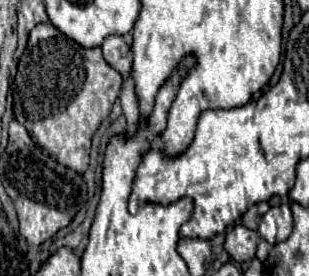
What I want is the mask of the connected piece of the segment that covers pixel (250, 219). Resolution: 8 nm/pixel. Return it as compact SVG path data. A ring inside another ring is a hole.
M256 203L256 205L252 205L252 207L242 215L242 225L256 231L256 229L258 229L258 223L260 223L260 219L262 219L262 215L264 215L268 209L270 209L268 203Z

